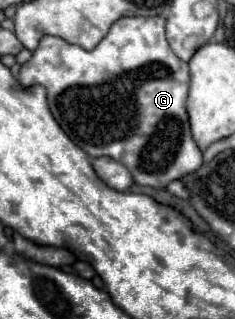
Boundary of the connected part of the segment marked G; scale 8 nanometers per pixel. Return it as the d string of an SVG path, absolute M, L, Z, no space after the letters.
M164 16L120 18L94 50L68 44L58 36L42 36L32 58L22 64L18 74L18 82L24 88L40 84L48 90L50 112L76 146L92 158L108 156L118 160L130 170L136 184L152 188L166 188L172 180L184 178L202 166L202 152L190 136L186 114L188 64L174 56L164 28Z

